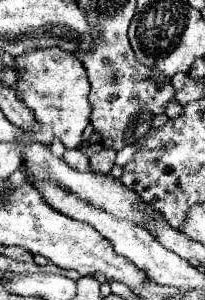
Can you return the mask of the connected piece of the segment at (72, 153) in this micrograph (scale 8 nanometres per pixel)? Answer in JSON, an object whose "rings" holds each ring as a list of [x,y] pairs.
{"rings":[[[75,148],[75,150],[67,150],[67,152],[65,152],[65,162],[67,162],[71,168],[81,170],[81,172],[89,172],[89,170],[91,170],[91,166],[89,166],[89,158],[87,158],[79,148]]]}

